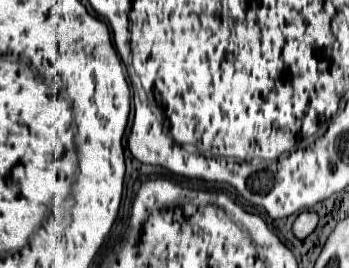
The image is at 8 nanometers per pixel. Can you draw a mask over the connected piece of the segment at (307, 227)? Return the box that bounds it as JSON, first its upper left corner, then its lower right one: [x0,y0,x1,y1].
[293,210,319,238]

